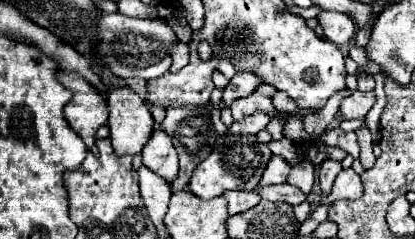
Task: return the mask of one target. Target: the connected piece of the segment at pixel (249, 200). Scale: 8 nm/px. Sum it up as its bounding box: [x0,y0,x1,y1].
[223,189,261,215]

